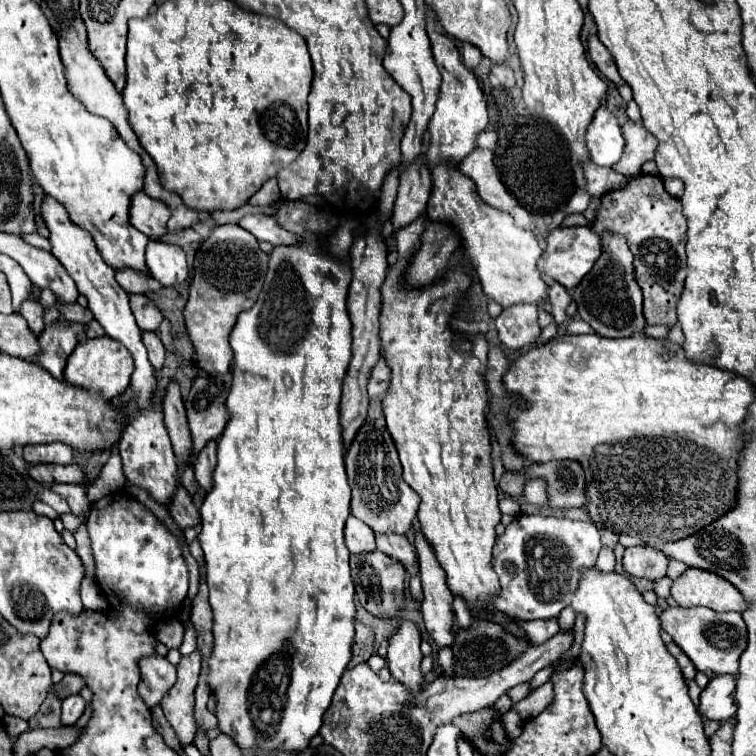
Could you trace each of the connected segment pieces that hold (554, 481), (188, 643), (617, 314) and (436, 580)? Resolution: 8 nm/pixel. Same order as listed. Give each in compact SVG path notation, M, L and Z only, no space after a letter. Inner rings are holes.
M552 460L544 464L530 464L526 476L544 476L548 480L550 504L556 508L586 508L586 478L584 470L574 460Z
M192 624L186 626L186 634L184 634L184 642L180 646L180 654L192 654L196 650L196 630Z
M604 234L602 246L604 246L602 256L574 290L574 302L578 304L578 314L600 336L606 338L626 338L632 334L644 336L646 320L642 314L642 290L634 280L632 252L626 246L626 240L616 234Z
M416 530L416 554L418 554L418 568L420 568L420 580L422 580L422 592L424 592L424 600L422 600L422 614L424 614L424 624L426 630L430 632L430 636L436 640L438 646L450 646L456 634L456 622L454 622L454 612L452 612L452 592L446 584L446 574L442 572L442 566L438 564L434 550L430 548L430 542L426 540L426 536L422 536L422 530Z

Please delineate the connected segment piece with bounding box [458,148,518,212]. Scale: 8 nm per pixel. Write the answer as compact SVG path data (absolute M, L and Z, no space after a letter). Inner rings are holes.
M478 148L478 150L470 152L470 156L466 156L458 168L460 168L462 174L466 174L468 178L474 180L480 198L488 206L498 208L502 212L510 212L518 204L510 196L510 192L504 188L504 184L500 182L496 166L492 162L492 152L490 150Z

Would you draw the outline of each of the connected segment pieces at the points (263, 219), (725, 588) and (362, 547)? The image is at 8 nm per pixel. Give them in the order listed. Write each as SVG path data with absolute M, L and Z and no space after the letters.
M248 214L238 222L242 228L250 230L250 234L254 234L258 240L266 240L270 244L296 244L298 238L296 234L286 232L284 228L280 228L280 224L274 220L274 216L266 216L266 214Z
M688 568L680 578L676 578L670 594L682 608L706 606L718 612L746 610L744 596L728 580L698 568Z
M350 516L346 520L346 546L352 554L376 550L374 530L370 526L366 526L362 520L358 520L356 516Z

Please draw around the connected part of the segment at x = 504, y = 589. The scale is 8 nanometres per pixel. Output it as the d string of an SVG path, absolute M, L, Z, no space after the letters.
M520 514L516 516L504 530L502 536L496 538L492 568L500 578L500 590L492 596L492 604L516 618L516 620L548 620L558 618L560 610L570 604L572 594L578 588L580 568L588 568L596 564L596 556L600 550L600 534L592 522L574 522L568 518L554 518L542 514Z

